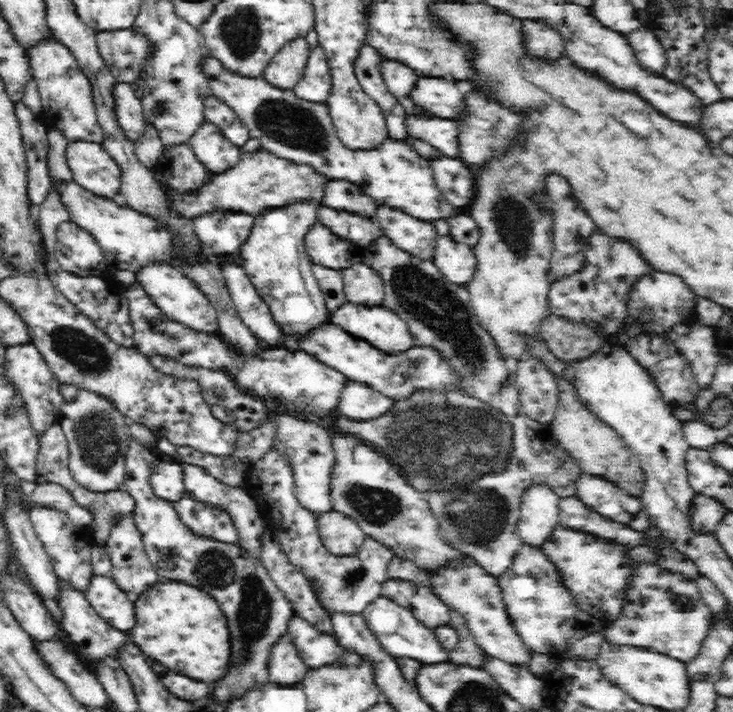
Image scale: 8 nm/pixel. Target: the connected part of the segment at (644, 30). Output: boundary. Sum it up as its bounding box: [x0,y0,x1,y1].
[625,25,667,72]

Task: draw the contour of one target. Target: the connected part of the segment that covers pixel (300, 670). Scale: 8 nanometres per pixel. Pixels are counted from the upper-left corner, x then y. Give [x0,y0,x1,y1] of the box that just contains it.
[267,629,309,685]

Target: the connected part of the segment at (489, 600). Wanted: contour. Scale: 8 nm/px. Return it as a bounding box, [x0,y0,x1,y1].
[432,559,535,671]

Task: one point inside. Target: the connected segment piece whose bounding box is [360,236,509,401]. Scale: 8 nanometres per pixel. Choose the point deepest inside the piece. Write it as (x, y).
(438, 312)

